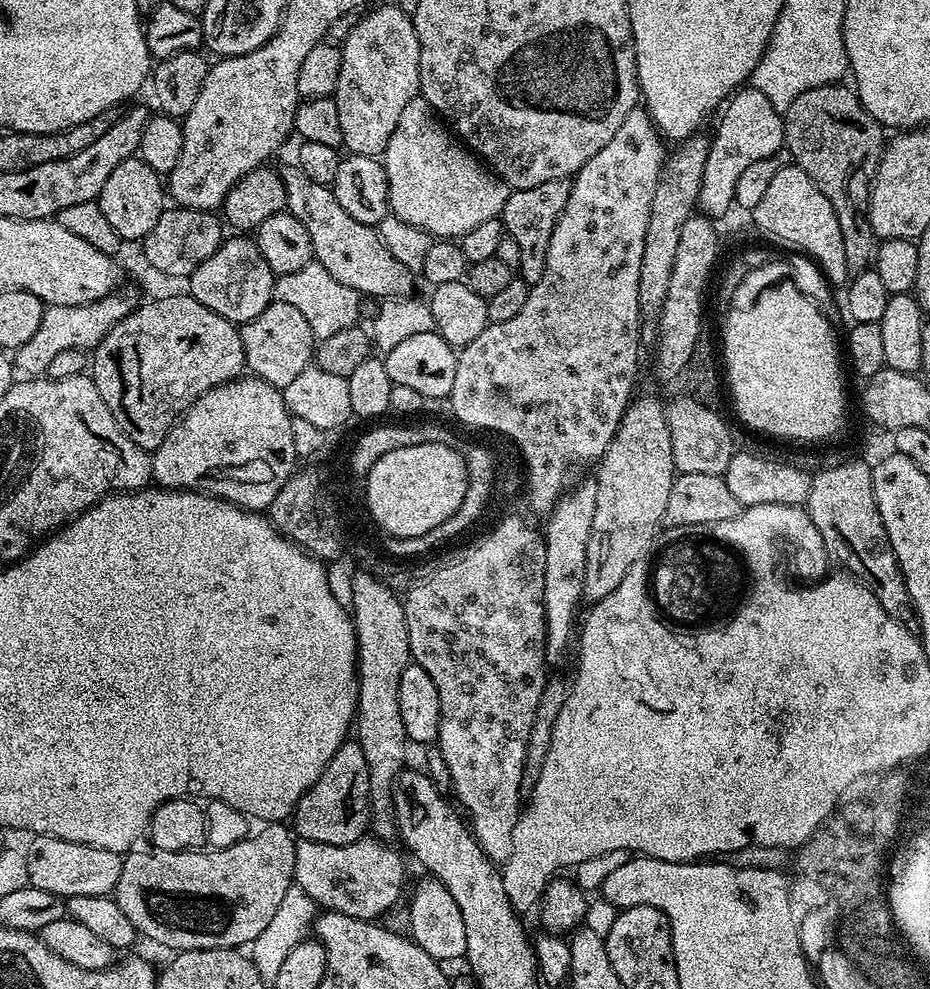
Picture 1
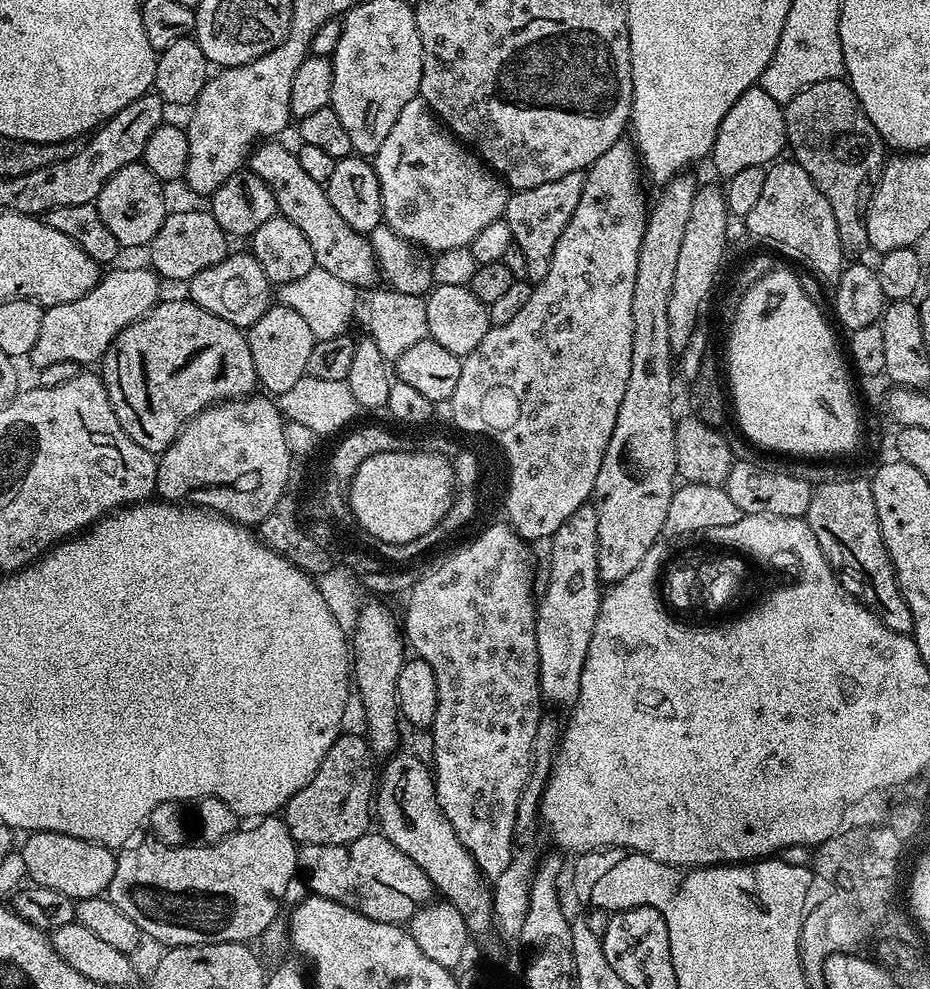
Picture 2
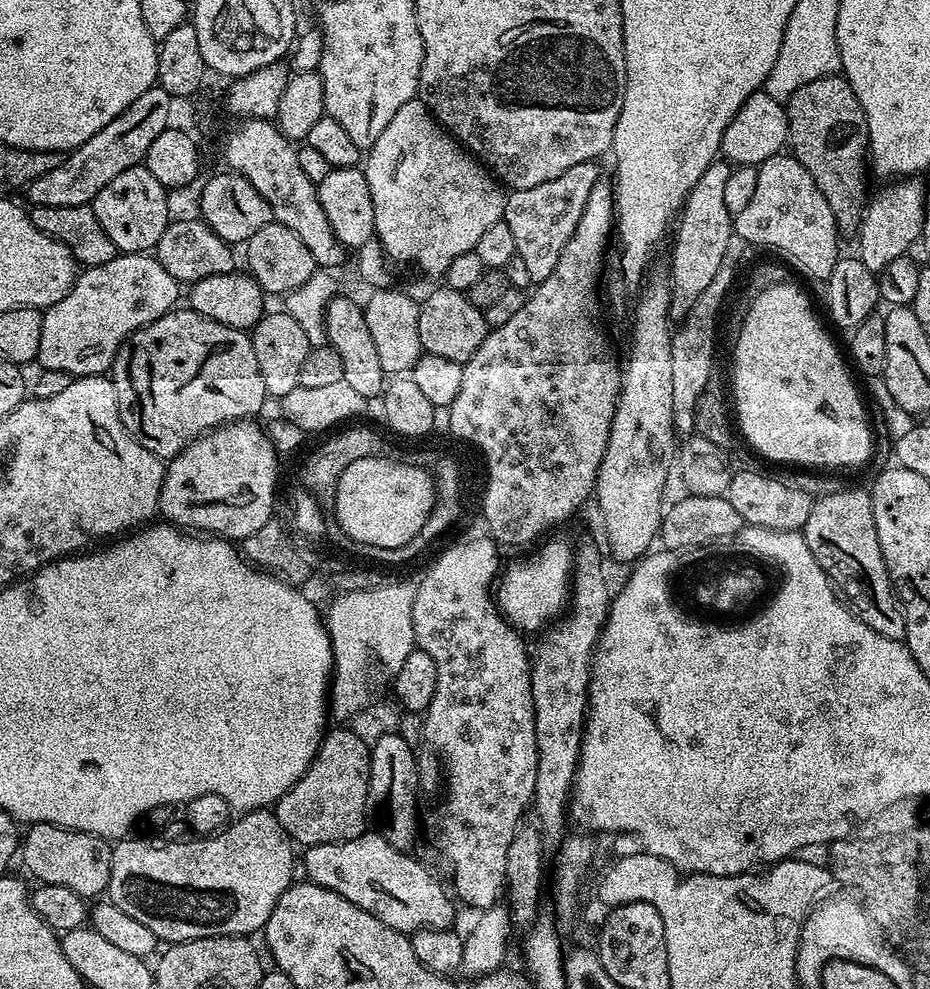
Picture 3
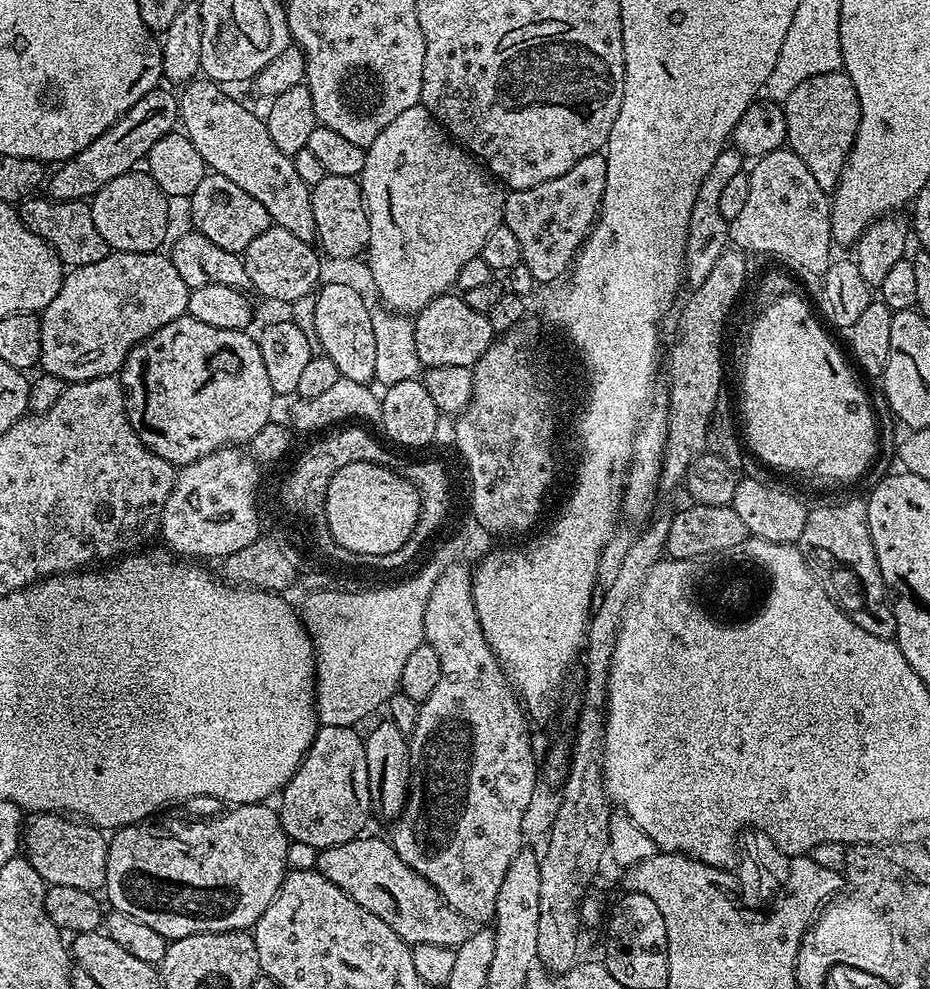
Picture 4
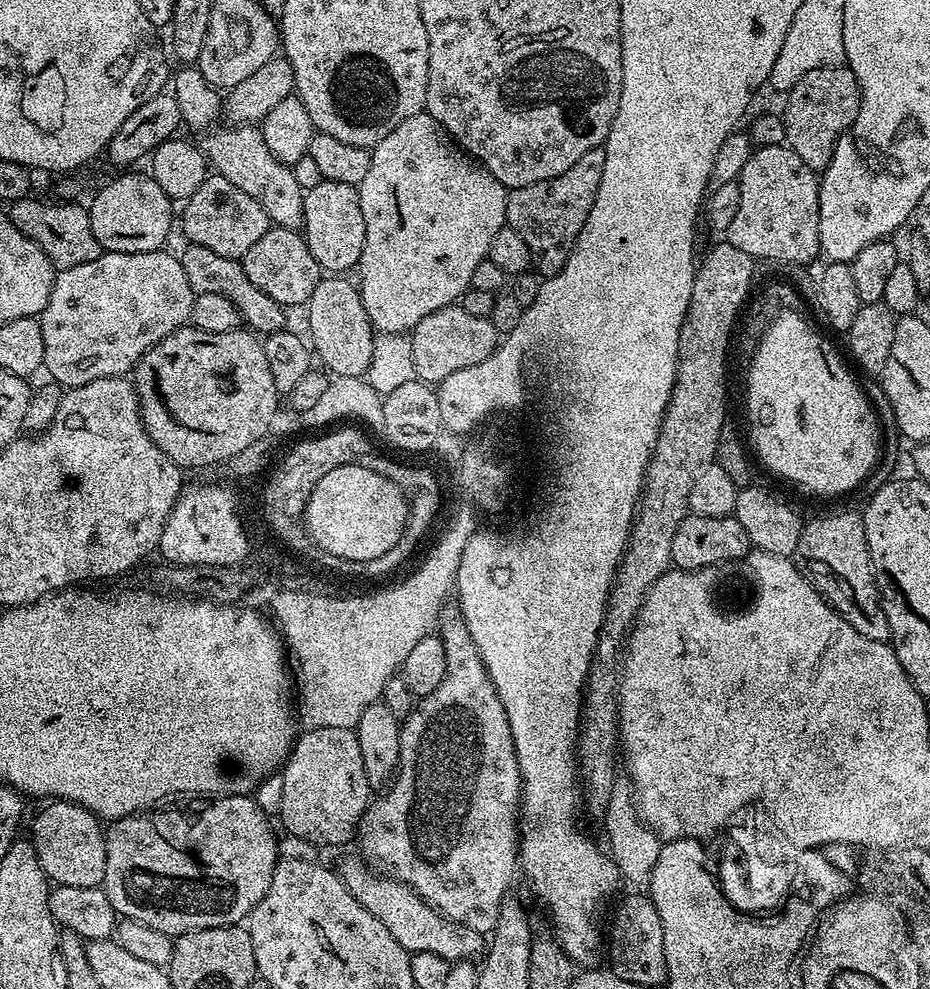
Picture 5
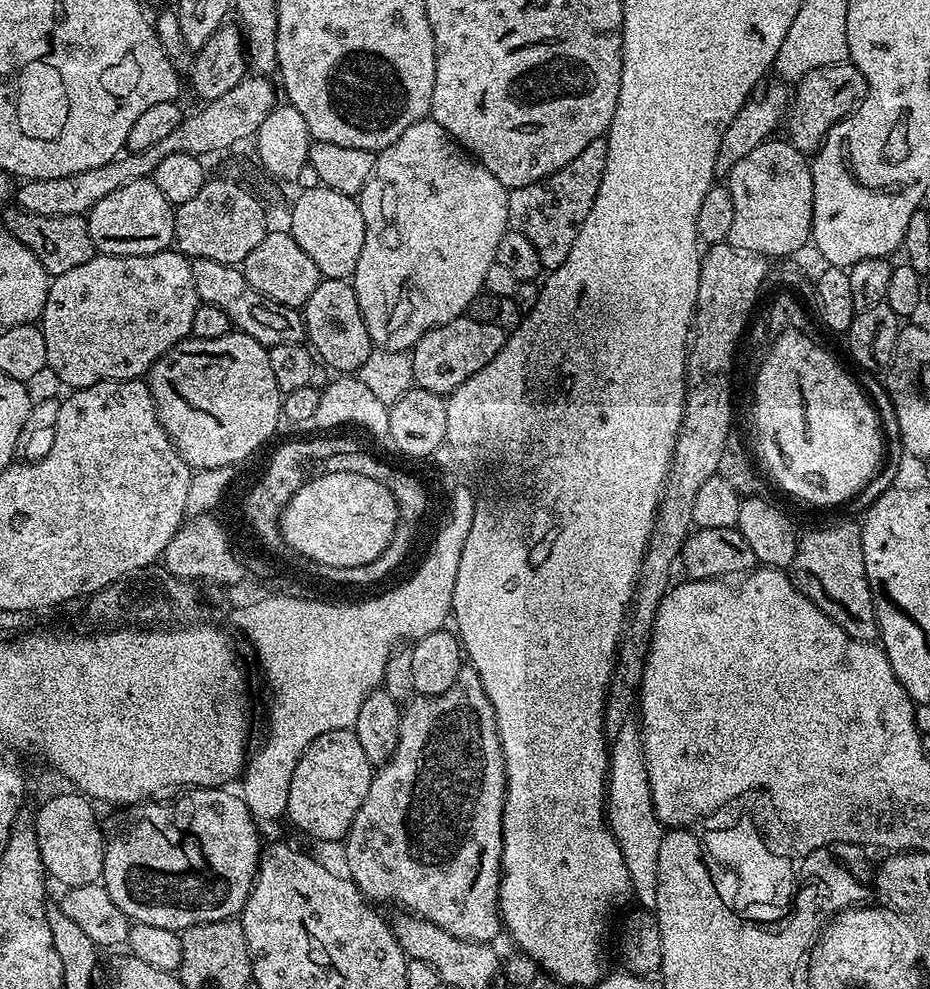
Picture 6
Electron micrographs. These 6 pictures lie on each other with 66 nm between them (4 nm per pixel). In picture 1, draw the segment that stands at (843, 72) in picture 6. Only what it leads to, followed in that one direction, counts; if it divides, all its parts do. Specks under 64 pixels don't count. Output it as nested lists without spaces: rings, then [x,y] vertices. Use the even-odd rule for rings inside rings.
[[[837,82],[806,90],[806,94],[798,94],[798,98],[794,98],[794,102],[790,102],[790,106],[782,114],[783,147],[794,161],[795,167],[806,170],[814,186],[818,186],[818,190],[822,190],[822,194],[830,198],[830,206],[834,206],[834,214],[838,218],[838,227],[842,229],[842,246],[846,246],[846,266],[849,273],[855,274],[865,271],[873,263],[876,254],[878,237],[870,226],[868,199],[872,196],[876,168],[880,165],[881,154],[884,153],[886,132],[861,106],[860,97],[855,91],[851,87],[843,88],[844,86],[843,83]]]

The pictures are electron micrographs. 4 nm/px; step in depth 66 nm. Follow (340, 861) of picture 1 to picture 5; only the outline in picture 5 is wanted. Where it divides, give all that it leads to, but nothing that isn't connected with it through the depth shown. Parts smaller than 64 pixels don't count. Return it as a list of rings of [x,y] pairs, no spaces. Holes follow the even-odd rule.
[[[359,855],[356,856],[348,856],[341,862],[338,867],[340,881],[346,890],[350,890],[350,894],[354,894],[354,898],[358,898],[358,902],[362,902],[362,906],[366,906],[366,910],[370,910],[370,914],[374,914],[374,918],[378,918],[378,922],[382,922],[382,926],[386,926],[386,930],[390,930],[390,934],[394,934],[398,946],[402,946],[409,954],[438,954],[438,958],[446,958],[449,962],[472,960],[485,951],[486,940],[481,933],[447,920],[413,888],[387,874],[371,872],[367,868],[369,865]]]

